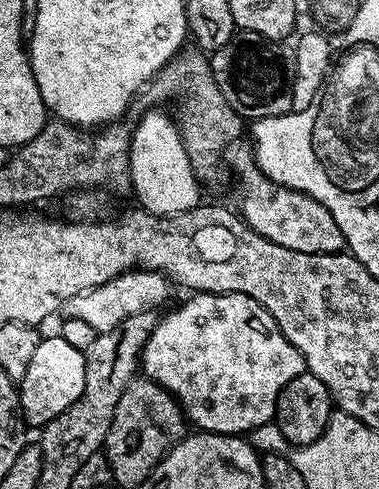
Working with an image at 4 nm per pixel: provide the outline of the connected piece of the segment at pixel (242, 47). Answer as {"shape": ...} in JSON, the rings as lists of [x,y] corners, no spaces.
{"shape":[[[236,32],[225,47],[210,54],[211,74],[229,107],[244,119],[280,117],[292,112],[295,74],[292,62],[276,42],[259,34]]]}

